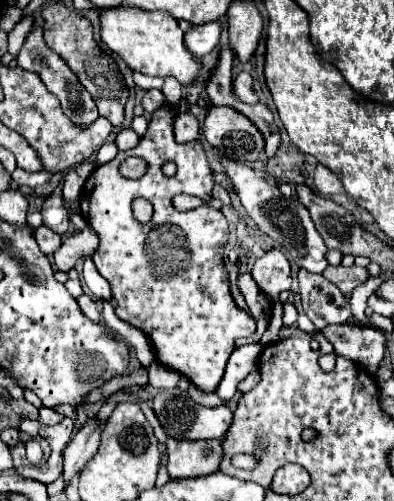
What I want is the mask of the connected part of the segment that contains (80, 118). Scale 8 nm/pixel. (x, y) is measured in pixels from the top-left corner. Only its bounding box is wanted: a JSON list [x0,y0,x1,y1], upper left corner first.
[18,28,100,126]

